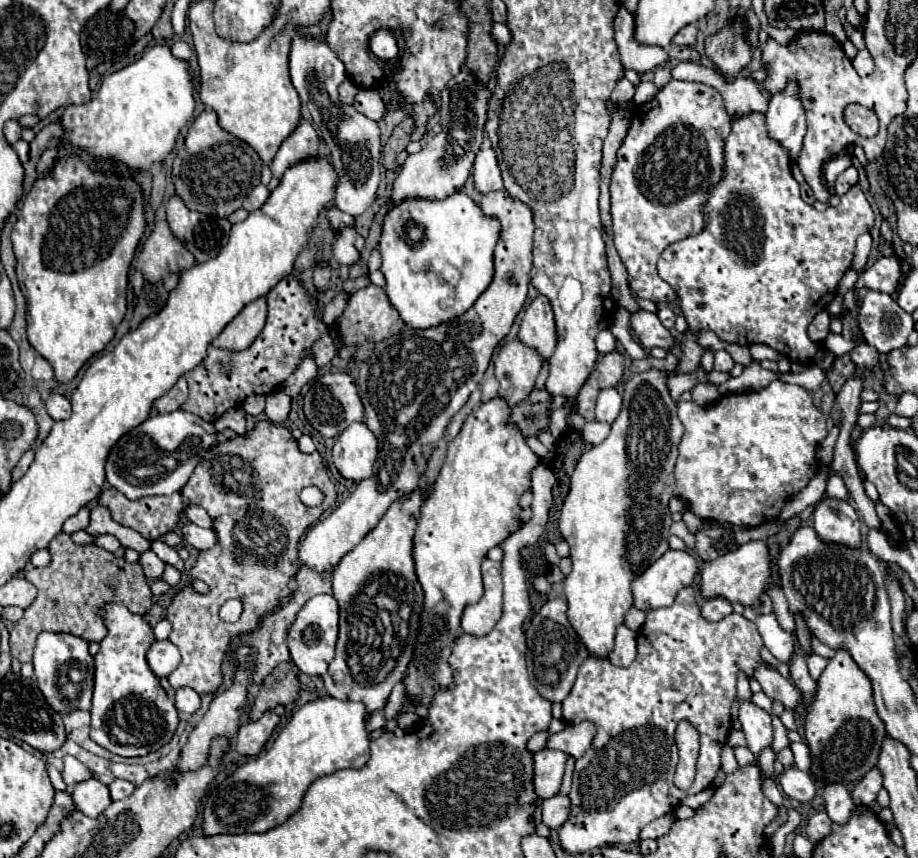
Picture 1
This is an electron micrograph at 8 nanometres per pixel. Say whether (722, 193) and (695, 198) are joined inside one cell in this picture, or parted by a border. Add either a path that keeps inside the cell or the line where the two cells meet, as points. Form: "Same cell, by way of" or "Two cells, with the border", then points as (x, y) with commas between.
Two cells, with the border (669, 246), (690, 235), (702, 232), (704, 228), (704, 205), (710, 196), (711, 190), (724, 174), (724, 147), (726, 139)

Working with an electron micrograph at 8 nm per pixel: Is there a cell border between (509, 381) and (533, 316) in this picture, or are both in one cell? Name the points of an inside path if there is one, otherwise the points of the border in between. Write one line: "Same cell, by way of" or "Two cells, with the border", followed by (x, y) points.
Two cells, with the border (517, 338), (520, 343), (535, 349), (543, 359), (542, 368), (535, 382), (535, 390)

